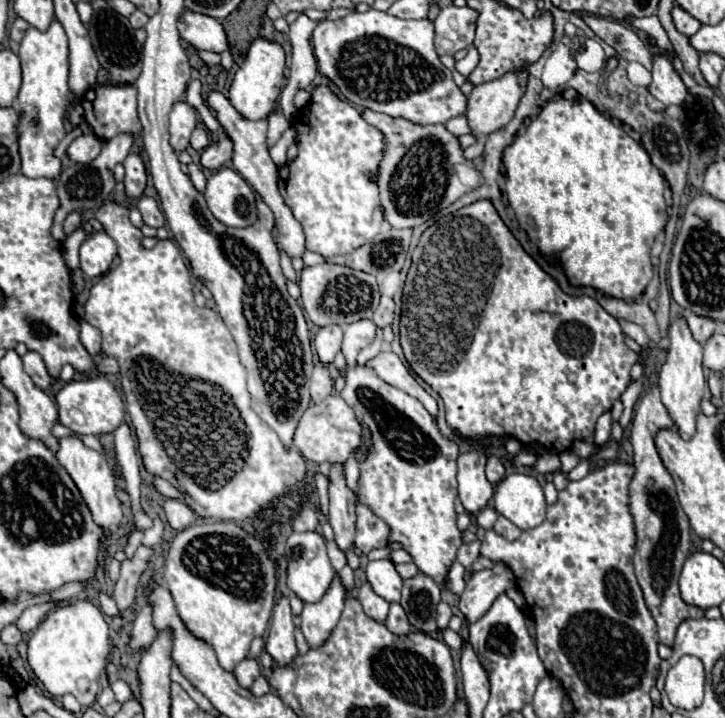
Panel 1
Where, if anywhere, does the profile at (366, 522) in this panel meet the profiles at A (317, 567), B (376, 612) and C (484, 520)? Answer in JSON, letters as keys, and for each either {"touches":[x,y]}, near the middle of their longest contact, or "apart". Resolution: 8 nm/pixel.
{"A":"apart","B":"apart","C":"apart"}

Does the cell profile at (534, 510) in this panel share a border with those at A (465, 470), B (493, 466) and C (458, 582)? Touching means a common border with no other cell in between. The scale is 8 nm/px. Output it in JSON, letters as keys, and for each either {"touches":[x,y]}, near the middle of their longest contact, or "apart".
{"A":{"touches":[493,494]},"B":{"touches":[501,479]},"C":"apart"}

